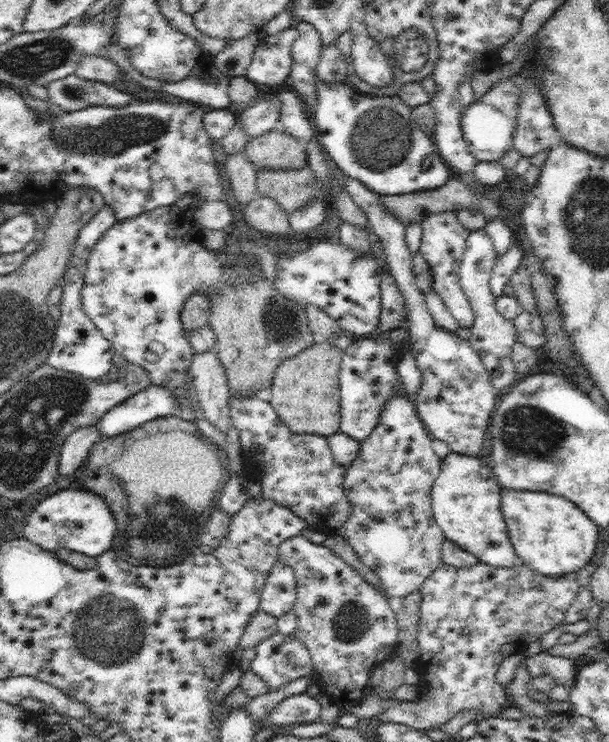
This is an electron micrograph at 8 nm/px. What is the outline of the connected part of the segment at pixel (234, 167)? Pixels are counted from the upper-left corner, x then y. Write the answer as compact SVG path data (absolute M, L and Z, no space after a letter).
M238 151L226 155L224 170L228 174L230 186L240 204L248 205L254 196L258 195L257 190L257 168L248 159L245 151Z

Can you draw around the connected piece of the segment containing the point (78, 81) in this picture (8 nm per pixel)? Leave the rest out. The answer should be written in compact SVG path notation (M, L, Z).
M76 74L48 83L49 99L60 106L62 111L76 112L88 106L122 107L130 103L126 92L112 88L106 82L86 80Z

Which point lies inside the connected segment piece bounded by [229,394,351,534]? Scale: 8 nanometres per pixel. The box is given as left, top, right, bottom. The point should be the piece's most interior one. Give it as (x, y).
(298, 471)

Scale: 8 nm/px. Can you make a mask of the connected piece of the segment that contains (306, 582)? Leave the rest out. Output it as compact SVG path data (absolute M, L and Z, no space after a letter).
M302 534L288 538L278 546L278 560L294 569L297 592L293 612L298 618L298 628L293 635L310 653L314 675L322 692L329 695L338 707L358 704L358 700L370 692L371 673L397 651L397 618L388 605L388 596L368 584L353 566L345 563L324 544L314 544Z

